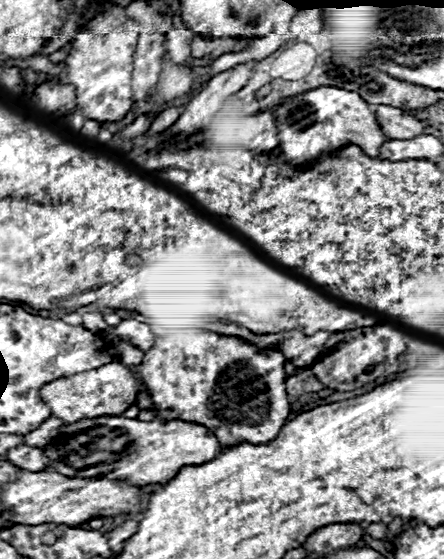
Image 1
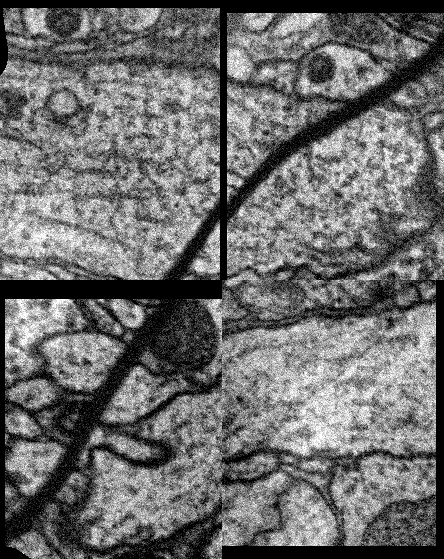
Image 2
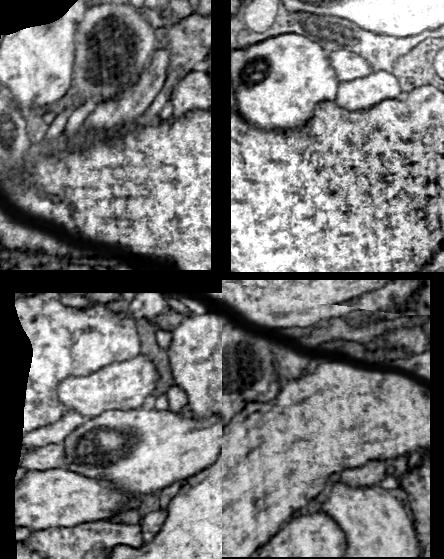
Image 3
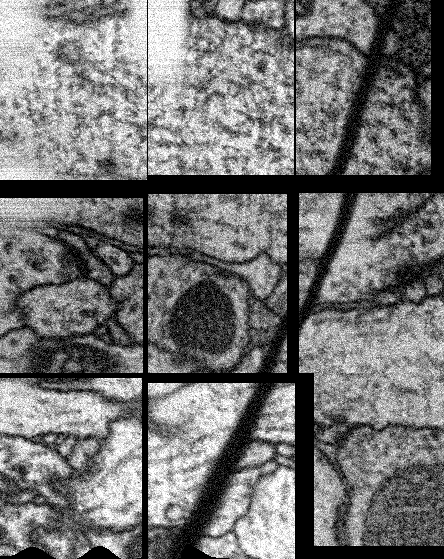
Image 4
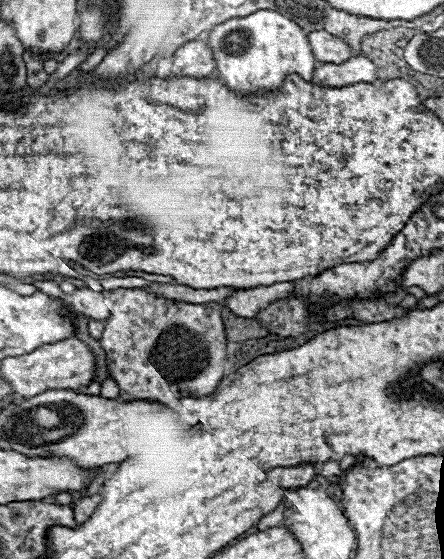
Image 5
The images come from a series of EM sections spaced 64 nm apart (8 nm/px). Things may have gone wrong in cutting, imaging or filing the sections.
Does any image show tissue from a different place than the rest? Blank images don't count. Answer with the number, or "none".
none

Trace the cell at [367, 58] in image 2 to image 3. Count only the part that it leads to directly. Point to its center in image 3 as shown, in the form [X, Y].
[279, 81]

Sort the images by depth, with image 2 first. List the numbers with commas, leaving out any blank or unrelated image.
2, 4, 1, 5, 3

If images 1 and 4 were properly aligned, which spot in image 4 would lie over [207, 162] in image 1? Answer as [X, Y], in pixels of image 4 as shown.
[207, 39]

